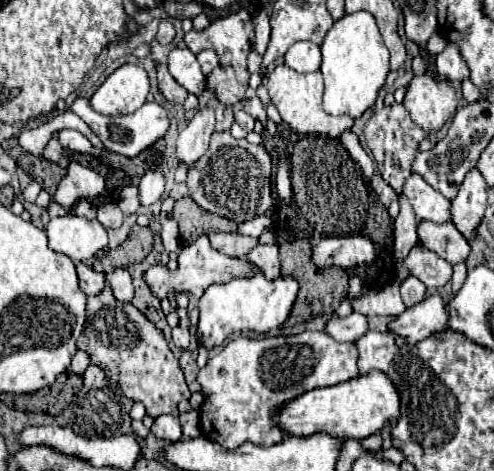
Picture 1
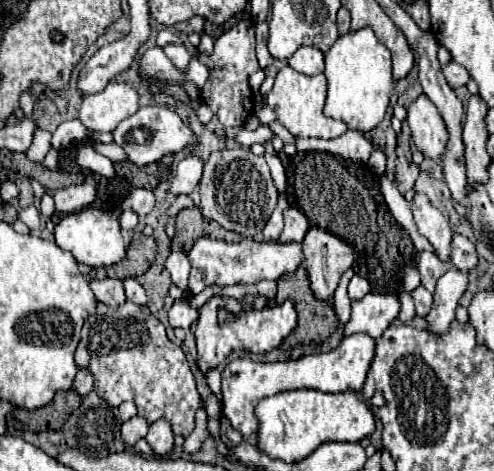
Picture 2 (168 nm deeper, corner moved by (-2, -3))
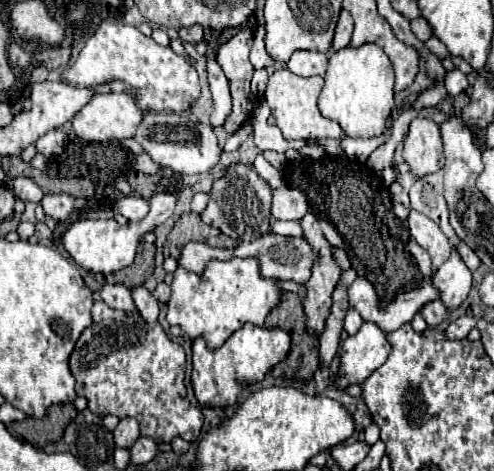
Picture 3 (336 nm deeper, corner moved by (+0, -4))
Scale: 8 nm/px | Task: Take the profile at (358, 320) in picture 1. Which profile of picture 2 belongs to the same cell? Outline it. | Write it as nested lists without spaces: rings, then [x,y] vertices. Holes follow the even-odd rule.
[[[369,293],[361,301],[355,301],[355,309],[351,311],[349,323],[345,323],[343,333],[367,333],[373,339],[379,339],[389,323],[399,313],[397,295],[377,295]]]

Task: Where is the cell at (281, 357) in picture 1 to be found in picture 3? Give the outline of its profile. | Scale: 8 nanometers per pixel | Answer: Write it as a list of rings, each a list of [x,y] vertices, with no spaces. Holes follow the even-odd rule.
[[[363,322],[359,332],[343,342],[341,370],[335,388],[345,390],[349,384],[365,382],[367,376],[385,362],[389,350],[385,332],[375,322]]]

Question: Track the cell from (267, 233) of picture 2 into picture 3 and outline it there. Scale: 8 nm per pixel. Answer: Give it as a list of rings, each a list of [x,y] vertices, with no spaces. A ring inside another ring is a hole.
[[[275,220],[275,222],[271,224],[271,232],[281,234],[281,236],[303,236],[303,230],[301,230],[299,222],[293,222],[293,220],[289,220],[289,222]]]

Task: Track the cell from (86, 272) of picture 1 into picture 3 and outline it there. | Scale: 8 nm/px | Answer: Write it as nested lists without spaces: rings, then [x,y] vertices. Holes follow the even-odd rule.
[[[107,284],[107,286],[103,286],[99,296],[103,298],[103,302],[107,302],[115,310],[123,310],[123,312],[133,312],[135,310],[133,298],[131,298],[131,290],[121,286],[121,284]]]

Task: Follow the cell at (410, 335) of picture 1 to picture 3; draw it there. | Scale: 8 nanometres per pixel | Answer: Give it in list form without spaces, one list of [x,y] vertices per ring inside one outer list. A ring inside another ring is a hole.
[[[455,248],[451,250],[451,258],[433,276],[433,284],[441,290],[441,300],[447,310],[457,308],[467,298],[471,290],[471,270]]]

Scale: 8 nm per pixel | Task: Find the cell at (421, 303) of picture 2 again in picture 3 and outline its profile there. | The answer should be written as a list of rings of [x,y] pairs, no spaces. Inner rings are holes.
[[[433,300],[433,302],[429,302],[429,304],[423,306],[421,316],[425,318],[425,322],[429,326],[439,326],[443,320],[449,318],[449,312],[445,310],[445,304],[441,300]]]

